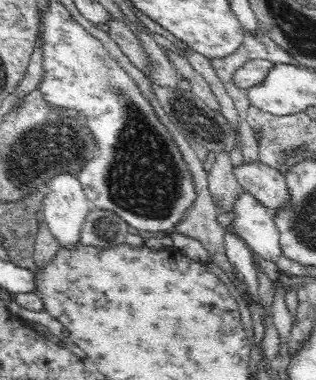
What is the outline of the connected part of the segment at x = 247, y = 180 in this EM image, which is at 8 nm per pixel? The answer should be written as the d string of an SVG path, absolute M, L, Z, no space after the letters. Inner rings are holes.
M258 161L239 165L233 171L245 192L255 196L264 206L277 210L288 204L289 186L279 169Z

